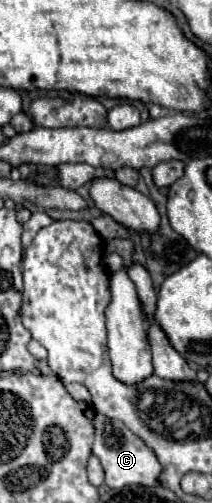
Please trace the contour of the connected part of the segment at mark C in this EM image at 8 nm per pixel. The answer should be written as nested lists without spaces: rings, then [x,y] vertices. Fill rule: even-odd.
[[[95,413],[93,419],[93,427],[95,427],[95,443],[93,443],[93,455],[99,457],[103,469],[105,469],[105,485],[107,487],[125,487],[131,483],[139,483],[139,485],[157,485],[157,477],[159,477],[159,461],[155,459],[155,453],[133,433],[129,431],[119,419],[107,419],[101,413]],[[111,425],[111,433],[105,433],[105,427]]]

